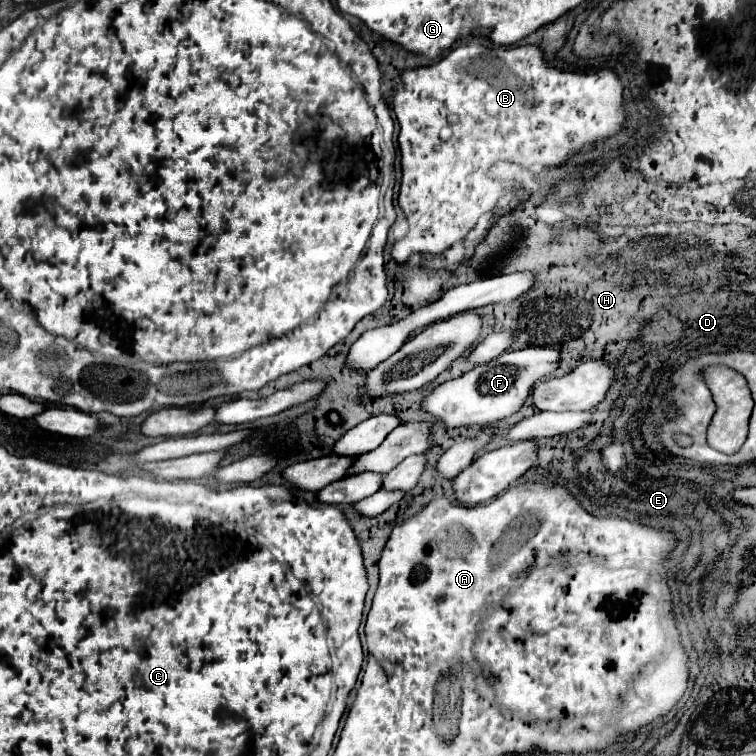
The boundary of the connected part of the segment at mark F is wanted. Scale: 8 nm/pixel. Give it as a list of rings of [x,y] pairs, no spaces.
[[[524,348],[516,352],[506,352],[482,366],[472,368],[470,372],[448,380],[436,386],[420,404],[420,408],[442,420],[446,428],[460,428],[460,426],[486,426],[490,422],[508,418],[514,414],[522,402],[528,398],[536,380],[552,374],[558,366],[558,350],[554,348]]]

